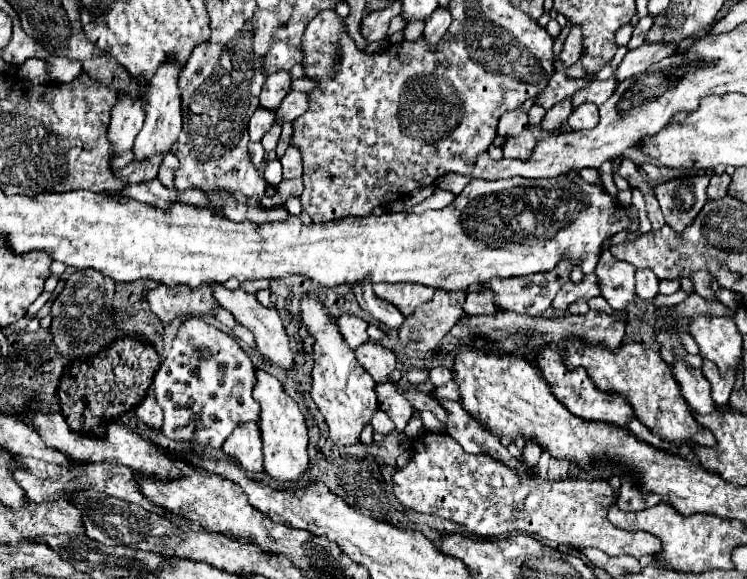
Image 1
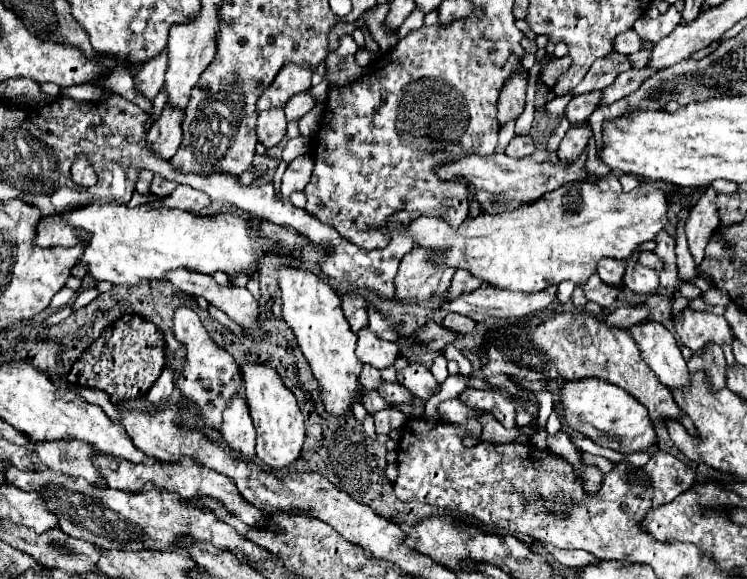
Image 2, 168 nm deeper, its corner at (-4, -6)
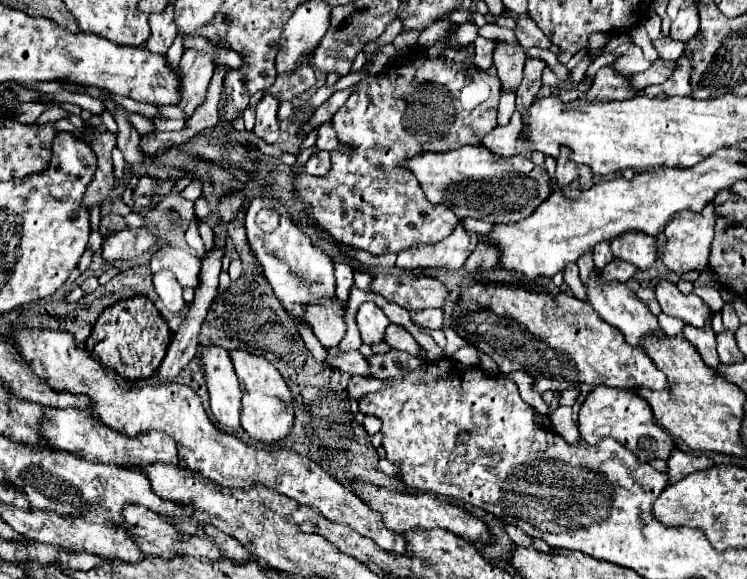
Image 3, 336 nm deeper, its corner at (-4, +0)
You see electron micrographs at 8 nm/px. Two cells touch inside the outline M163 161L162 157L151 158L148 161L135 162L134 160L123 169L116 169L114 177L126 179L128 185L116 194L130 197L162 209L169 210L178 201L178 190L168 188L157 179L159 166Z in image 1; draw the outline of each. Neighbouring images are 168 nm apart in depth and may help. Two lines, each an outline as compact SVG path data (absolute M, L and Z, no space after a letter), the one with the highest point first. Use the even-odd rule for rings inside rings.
M162 157L151 158L143 162L135 162L133 160L127 167L113 171L114 177L126 179L129 185L152 181L152 179L157 178L162 161Z
M154 178L152 181L146 181L135 185L126 185L122 191L118 191L116 194L130 197L141 201L141 203L147 203L162 209L163 211L169 210L169 207L173 207L178 201L178 190L175 188L168 188Z

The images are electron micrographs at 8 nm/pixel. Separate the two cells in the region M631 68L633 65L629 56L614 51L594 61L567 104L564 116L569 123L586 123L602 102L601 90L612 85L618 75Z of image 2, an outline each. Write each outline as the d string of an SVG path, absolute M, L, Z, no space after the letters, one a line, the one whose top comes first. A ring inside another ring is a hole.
M612 52L594 61L584 79L573 90L573 96L589 93L591 90L602 90L614 83L618 75L633 68L629 56Z
M591 90L589 93L572 96L567 104L564 116L569 123L586 123L590 115L599 107L602 102L601 90Z

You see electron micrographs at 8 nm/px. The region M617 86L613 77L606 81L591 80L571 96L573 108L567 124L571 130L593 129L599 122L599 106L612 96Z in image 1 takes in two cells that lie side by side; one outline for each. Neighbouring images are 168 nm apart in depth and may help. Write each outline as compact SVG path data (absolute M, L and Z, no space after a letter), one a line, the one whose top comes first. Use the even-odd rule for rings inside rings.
M613 77L606 79L606 81L591 80L582 89L576 90L574 95L571 96L572 108L582 105L582 103L596 103L602 105L605 101L612 96L612 92L617 86L616 80Z
M582 103L573 108L567 124L571 130L593 129L599 122L599 105L596 103Z

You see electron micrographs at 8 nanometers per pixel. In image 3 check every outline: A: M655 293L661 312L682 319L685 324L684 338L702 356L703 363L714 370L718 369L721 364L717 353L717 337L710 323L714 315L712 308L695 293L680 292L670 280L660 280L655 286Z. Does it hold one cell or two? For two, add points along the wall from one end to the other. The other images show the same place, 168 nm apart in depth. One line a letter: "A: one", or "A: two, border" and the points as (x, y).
A: two, border (709, 321), (701, 327), (685, 325)

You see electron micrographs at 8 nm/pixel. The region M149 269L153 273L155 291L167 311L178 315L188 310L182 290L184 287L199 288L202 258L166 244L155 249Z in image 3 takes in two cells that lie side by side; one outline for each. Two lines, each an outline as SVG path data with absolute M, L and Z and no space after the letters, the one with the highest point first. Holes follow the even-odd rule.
M169 244L155 249L149 269L152 273L171 271L183 288L197 289L202 281L202 258Z
M163 270L153 273L153 281L156 293L162 299L163 306L172 313L182 313L188 310L188 304L182 296L183 287L178 283L171 271Z

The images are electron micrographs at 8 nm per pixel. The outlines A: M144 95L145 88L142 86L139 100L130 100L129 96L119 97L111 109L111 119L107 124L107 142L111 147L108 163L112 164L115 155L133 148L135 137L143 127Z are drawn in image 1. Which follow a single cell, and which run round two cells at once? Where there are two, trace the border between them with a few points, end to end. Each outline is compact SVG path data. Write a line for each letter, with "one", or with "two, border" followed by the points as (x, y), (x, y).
A: one

